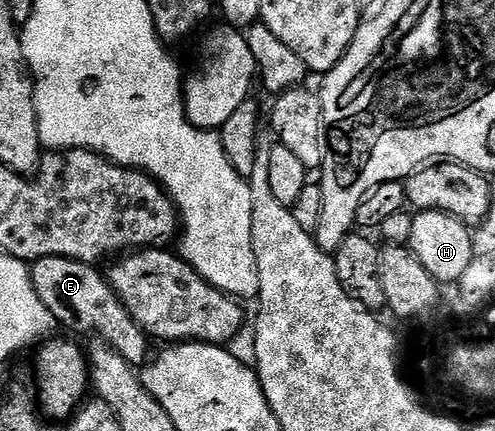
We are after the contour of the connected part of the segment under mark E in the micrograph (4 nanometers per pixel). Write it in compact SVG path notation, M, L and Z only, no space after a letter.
M43 257L31 262L30 268L34 291L38 291L38 299L46 303L46 311L54 315L57 323L61 326L68 325L73 317L78 328L85 329L86 332L92 333L88 335L95 335L99 340L107 341L114 347L114 351L118 351L131 365L140 367L149 360L148 334L132 318L130 311L126 311L107 276L103 272L99 273L96 265L65 257Z

